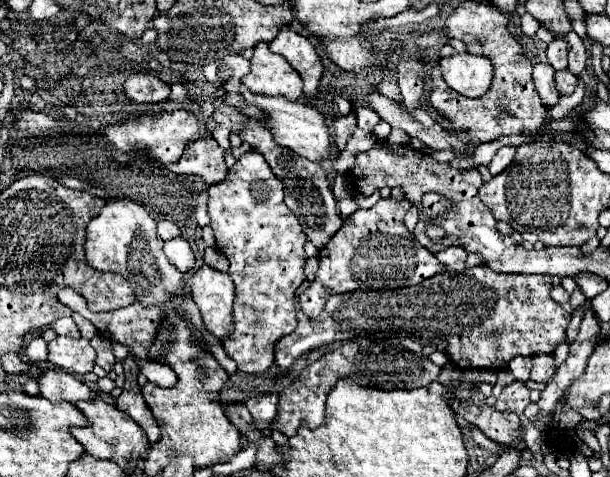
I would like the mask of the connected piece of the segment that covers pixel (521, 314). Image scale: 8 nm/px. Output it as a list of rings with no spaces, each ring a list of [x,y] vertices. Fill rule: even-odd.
[[[318,257],[308,258],[305,264],[306,280],[302,290],[296,292],[294,305],[298,314],[298,326],[292,334],[280,338],[274,348],[274,364],[280,368],[290,368],[304,352],[314,348],[352,340],[352,338],[392,338],[392,336],[408,336],[416,338],[422,344],[432,342],[434,338],[444,338],[448,342],[446,354],[454,366],[460,370],[504,370],[510,360],[518,354],[534,356],[542,352],[552,352],[560,342],[566,340],[566,326],[570,324],[572,314],[566,312],[558,302],[550,298],[552,280],[550,276],[508,276],[494,274],[488,266],[466,268],[464,272],[442,272],[436,274],[412,288],[396,288],[396,290],[356,290],[342,296],[332,296],[322,314],[316,320],[308,320],[302,314],[299,295],[311,284],[319,268]]]

